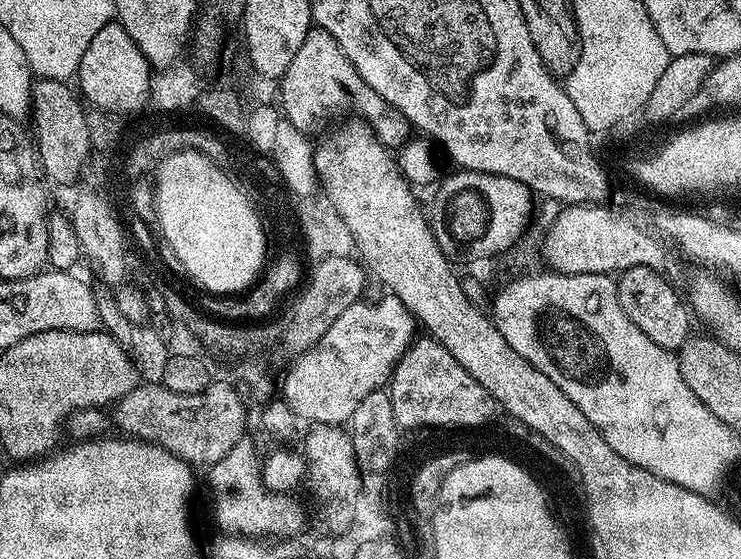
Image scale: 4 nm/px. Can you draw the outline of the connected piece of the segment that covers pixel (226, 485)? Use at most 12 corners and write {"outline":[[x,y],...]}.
{"outline":[[250,436],[208,469],[223,533],[282,538],[305,529],[291,493],[264,485]]}

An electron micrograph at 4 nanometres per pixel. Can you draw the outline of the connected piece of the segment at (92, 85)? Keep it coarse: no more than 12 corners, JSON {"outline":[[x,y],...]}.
{"outline":[[119,22],[102,26],[79,73],[104,108],[136,108],[154,69]]}

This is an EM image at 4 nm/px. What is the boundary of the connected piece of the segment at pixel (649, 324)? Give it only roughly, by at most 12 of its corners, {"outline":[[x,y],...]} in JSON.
{"outline":[[663,271],[619,273],[626,318],[658,346],[690,337],[690,308]]}

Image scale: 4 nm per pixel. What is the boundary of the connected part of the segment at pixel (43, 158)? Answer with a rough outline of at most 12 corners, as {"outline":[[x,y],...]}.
{"outline":[[40,78],[30,114],[41,171],[72,180],[86,152],[77,93]]}

